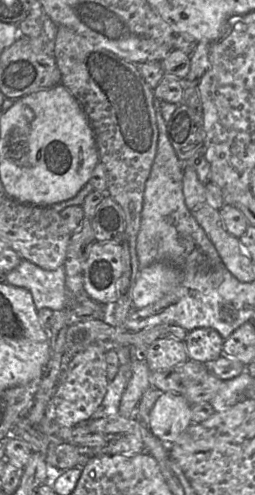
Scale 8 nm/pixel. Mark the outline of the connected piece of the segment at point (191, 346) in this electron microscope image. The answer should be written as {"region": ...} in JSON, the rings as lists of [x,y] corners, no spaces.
{"region":[[[212,328],[190,330],[184,340],[188,359],[201,363],[216,360],[222,355],[224,341]]]}

